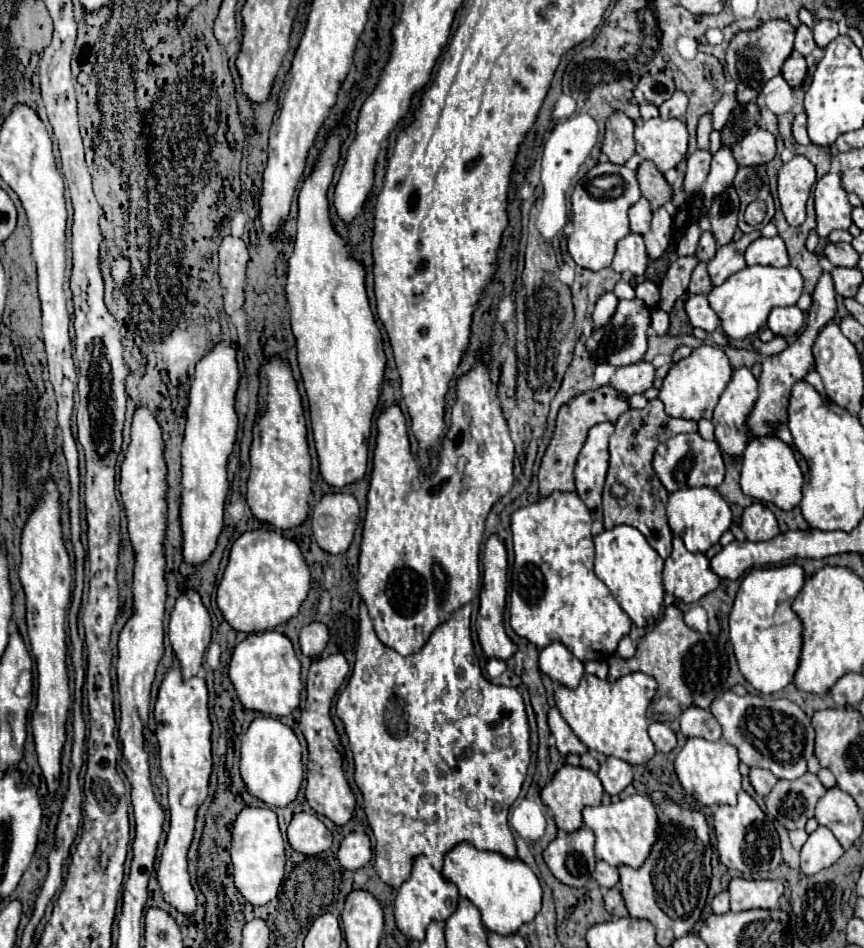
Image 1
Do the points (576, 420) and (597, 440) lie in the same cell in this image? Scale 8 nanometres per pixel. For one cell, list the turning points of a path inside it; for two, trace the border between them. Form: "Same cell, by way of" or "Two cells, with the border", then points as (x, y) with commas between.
Two cells, with the border (576, 492), (574, 469), (577, 458), (587, 441), (589, 430), (595, 424), (600, 424), (601, 422), (609, 421), (615, 423)

